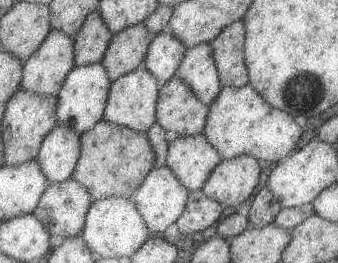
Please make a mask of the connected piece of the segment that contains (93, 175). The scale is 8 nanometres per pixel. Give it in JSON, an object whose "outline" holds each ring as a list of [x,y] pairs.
{"outline":[[[106,120],[81,135],[82,154],[73,179],[82,183],[96,200],[119,196],[133,198],[156,168],[155,148],[146,132],[132,131]]]}

